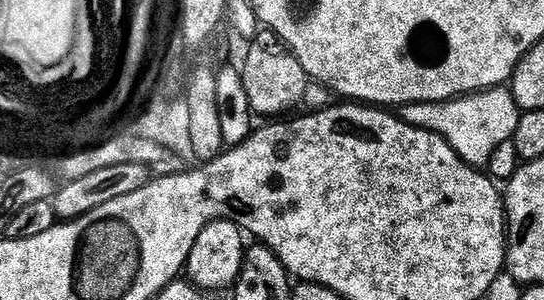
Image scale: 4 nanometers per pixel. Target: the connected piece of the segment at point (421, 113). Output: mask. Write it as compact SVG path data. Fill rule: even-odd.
M496 86L493 90L480 90L477 94L467 94L459 98L453 98L450 102L412 102L400 107L399 116L407 124L418 126L439 135L457 155L468 164L478 168L485 168L485 165L493 158L493 153L501 145L508 143L515 132L515 124L519 124L522 111L515 104L513 93L505 86Z

